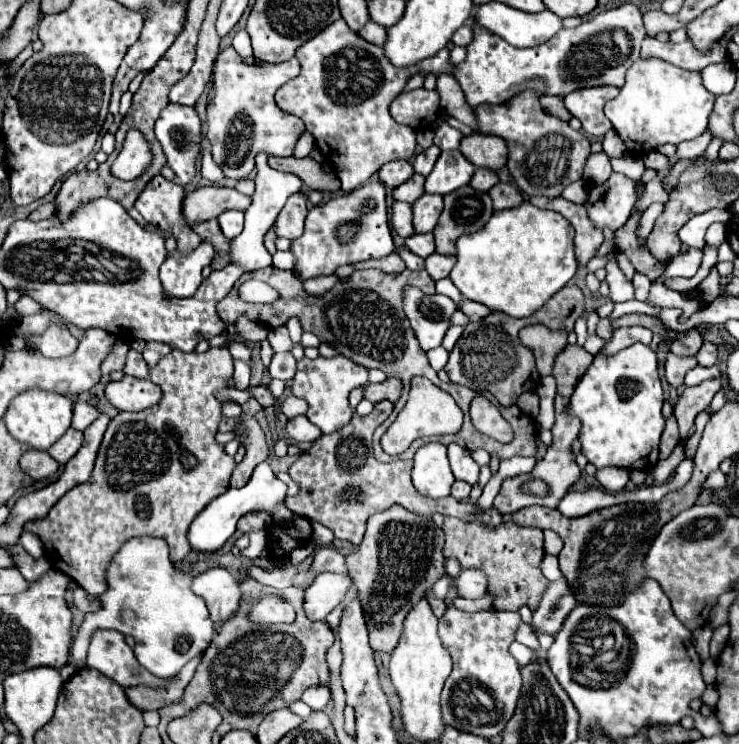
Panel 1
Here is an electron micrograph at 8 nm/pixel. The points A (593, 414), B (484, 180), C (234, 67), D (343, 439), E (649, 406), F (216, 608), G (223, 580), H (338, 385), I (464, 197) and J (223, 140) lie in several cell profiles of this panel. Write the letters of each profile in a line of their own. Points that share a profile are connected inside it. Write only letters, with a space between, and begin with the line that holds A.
A E
B
C J
D
F G
H
I

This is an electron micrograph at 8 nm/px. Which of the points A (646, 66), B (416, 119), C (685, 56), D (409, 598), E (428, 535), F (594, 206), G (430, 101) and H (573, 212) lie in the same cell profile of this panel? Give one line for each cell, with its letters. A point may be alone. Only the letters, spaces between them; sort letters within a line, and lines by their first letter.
A
B G
C
D E
F
H

